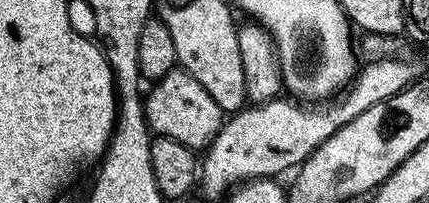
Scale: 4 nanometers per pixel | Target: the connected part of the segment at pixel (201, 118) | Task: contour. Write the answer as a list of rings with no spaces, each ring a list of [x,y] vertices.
[[[178,66],[169,72],[162,80],[156,81],[148,89],[144,97],[145,120],[149,123],[150,133],[175,138],[175,142],[183,142],[183,146],[194,150],[208,149],[216,140],[223,123],[221,107],[195,82],[190,72]]]

